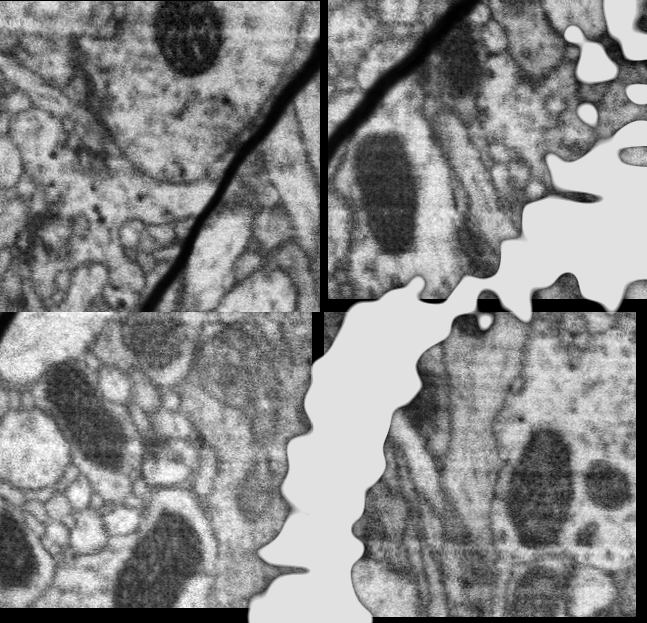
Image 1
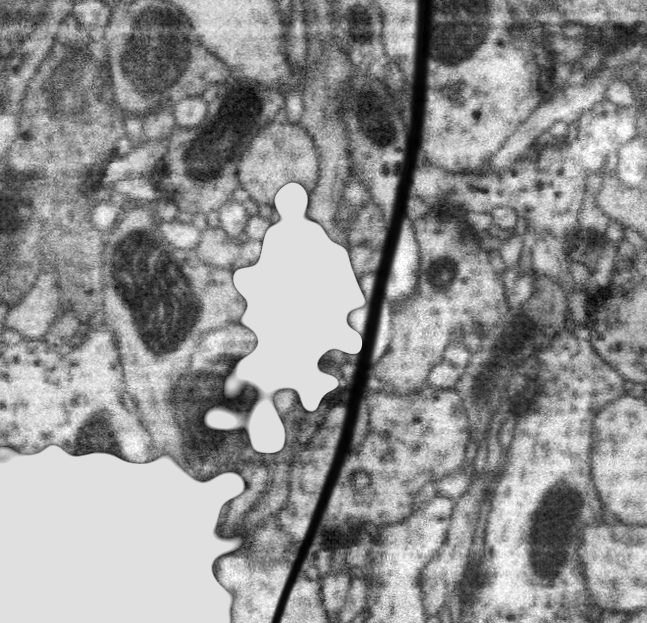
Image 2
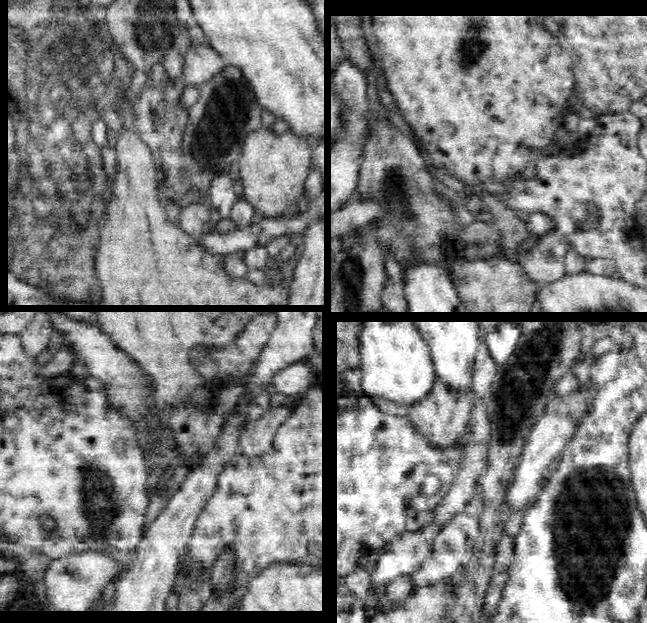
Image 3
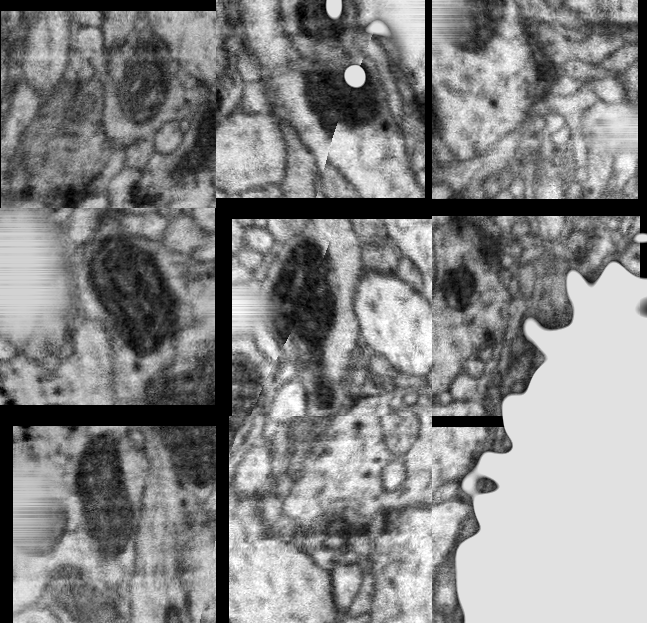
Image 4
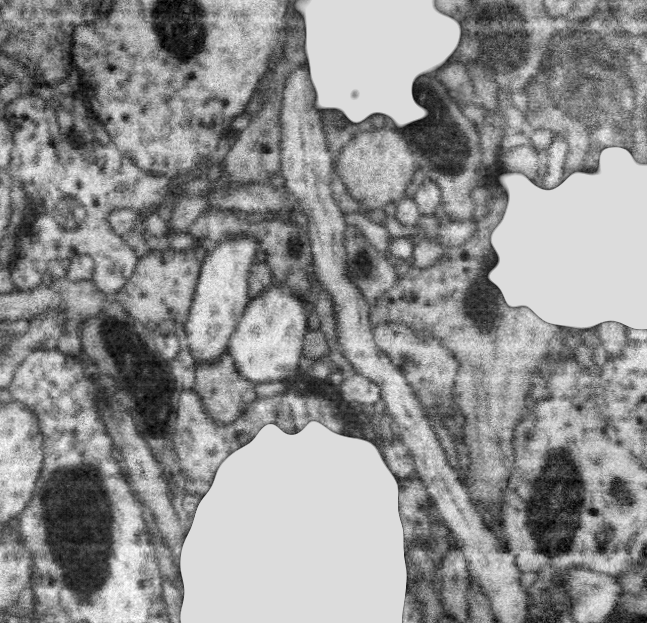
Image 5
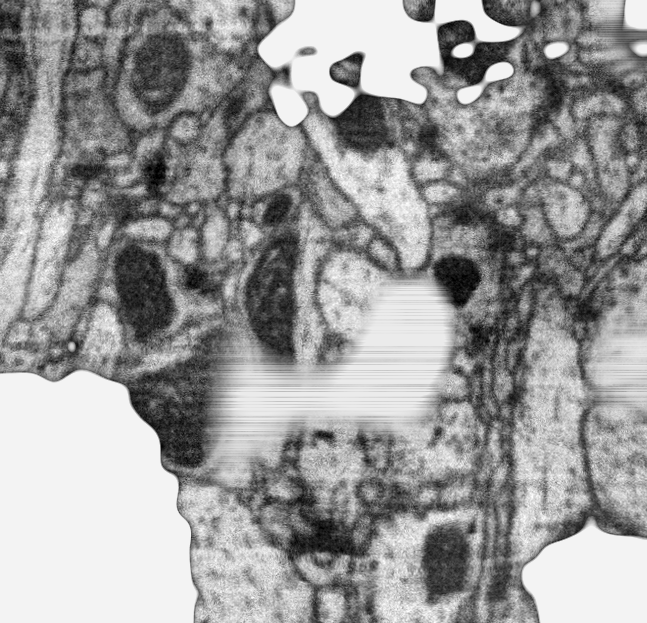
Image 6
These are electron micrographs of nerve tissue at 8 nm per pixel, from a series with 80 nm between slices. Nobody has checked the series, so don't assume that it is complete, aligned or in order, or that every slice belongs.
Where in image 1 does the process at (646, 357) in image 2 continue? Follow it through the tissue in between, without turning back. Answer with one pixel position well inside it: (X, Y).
(348, 30)

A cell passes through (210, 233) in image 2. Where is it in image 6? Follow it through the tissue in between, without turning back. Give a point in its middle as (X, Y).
(187, 246)

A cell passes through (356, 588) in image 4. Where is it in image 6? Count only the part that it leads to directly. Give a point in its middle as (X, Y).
(334, 601)

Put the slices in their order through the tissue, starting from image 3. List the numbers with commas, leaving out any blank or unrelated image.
3, 5, 1, 2, 4, 6

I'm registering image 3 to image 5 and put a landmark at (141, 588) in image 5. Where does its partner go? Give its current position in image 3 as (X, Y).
(524, 600)

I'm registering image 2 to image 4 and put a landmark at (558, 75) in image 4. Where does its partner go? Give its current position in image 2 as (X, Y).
(556, 80)

